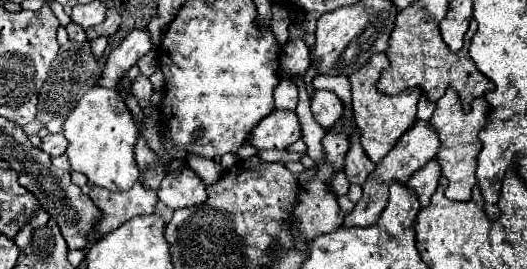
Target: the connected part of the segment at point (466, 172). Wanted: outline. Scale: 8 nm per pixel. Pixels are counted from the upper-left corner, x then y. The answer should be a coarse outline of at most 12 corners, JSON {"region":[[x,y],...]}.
{"region":[[453,87],[437,101],[445,195],[471,199],[479,131],[491,105],[479,97],[463,111]]}

